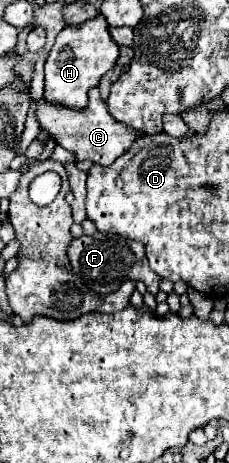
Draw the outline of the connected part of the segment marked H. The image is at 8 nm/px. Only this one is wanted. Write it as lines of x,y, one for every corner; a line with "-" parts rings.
96,17
84,21
80,25
64,27
54,47
50,49
46,61
46,77
44,77
44,99
48,103
68,107
68,109
86,109
88,107
88,91
98,87
104,73
108,73
118,59
118,45
112,41
108,33
108,23
104,17

